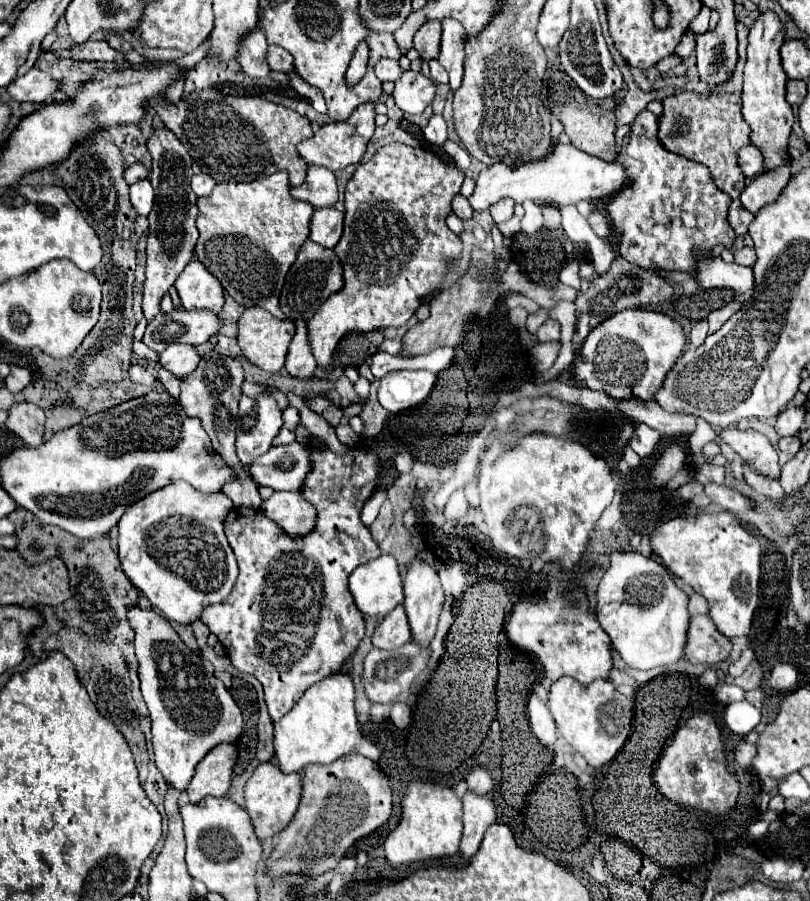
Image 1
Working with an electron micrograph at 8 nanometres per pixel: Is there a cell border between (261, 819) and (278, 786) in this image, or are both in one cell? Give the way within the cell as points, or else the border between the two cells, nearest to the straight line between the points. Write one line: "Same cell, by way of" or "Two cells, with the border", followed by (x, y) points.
Same cell, by way of (271, 807)

